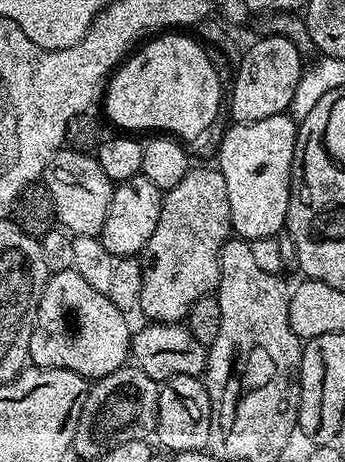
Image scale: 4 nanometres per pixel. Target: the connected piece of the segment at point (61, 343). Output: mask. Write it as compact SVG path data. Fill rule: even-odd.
M74 268L51 274L40 297L34 331L30 335L28 355L33 366L42 369L69 369L89 379L99 379L124 368L130 357L133 330L128 329L129 318L108 298L86 283Z

